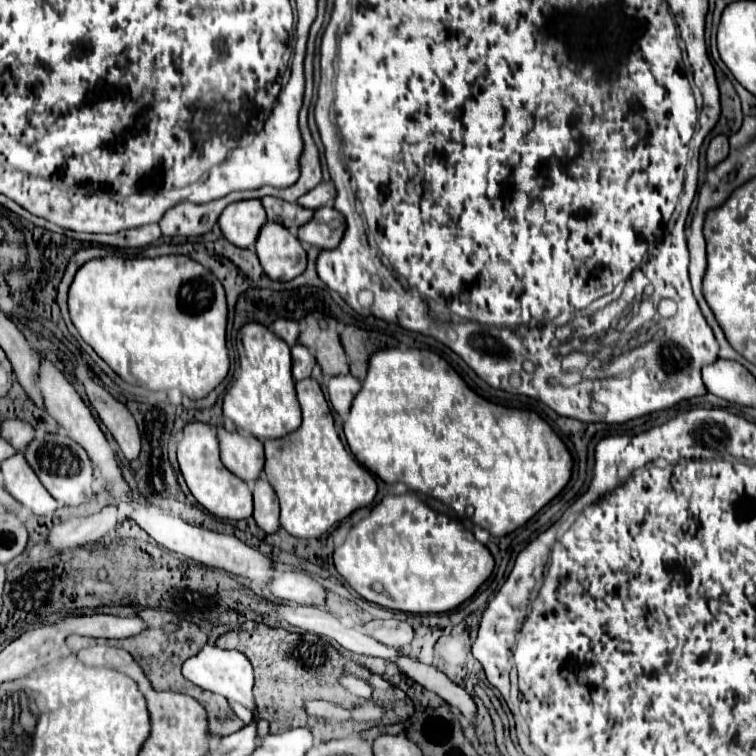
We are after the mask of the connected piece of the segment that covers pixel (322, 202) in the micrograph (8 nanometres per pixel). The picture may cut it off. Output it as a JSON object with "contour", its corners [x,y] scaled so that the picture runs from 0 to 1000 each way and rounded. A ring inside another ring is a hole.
{"contour":[[[425,241],[411,254],[398,259],[396,270],[403,272],[403,275],[411,275],[411,278],[419,278],[419,275],[433,272],[433,270],[438,272],[443,267],[443,259],[446,259],[446,251],[443,251],[440,241]]]}

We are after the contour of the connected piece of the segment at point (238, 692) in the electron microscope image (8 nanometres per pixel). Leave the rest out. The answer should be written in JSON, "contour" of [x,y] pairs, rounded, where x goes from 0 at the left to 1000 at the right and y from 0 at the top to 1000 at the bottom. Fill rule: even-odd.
{"contour":[[[271,852],[263,865],[253,868],[250,873],[245,873],[242,894],[250,902],[261,905],[263,910],[284,915],[284,918],[292,918],[292,921],[298,921],[306,929],[316,929],[316,931],[332,937],[335,944],[340,944],[337,929],[335,929],[335,915],[332,915],[335,913],[335,884],[332,884],[332,876],[327,873],[324,865],[319,865],[313,860],[295,860],[290,854]]]}

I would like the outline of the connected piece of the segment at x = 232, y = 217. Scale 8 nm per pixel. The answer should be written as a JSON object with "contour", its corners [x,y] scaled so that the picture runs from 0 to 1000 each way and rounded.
{"contour":[[[321,265],[313,270],[303,270],[295,278],[290,299],[295,312],[306,323],[316,328],[329,328],[337,323],[351,291],[351,275],[345,272],[345,265]]]}

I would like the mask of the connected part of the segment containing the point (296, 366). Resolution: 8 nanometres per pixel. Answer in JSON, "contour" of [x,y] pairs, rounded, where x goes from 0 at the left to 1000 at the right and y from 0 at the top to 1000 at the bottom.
{"contour":[[[393,455],[385,460],[388,468],[388,500],[390,503],[401,503],[411,497],[411,487],[417,484],[417,471],[414,466],[409,466],[403,458]]]}

